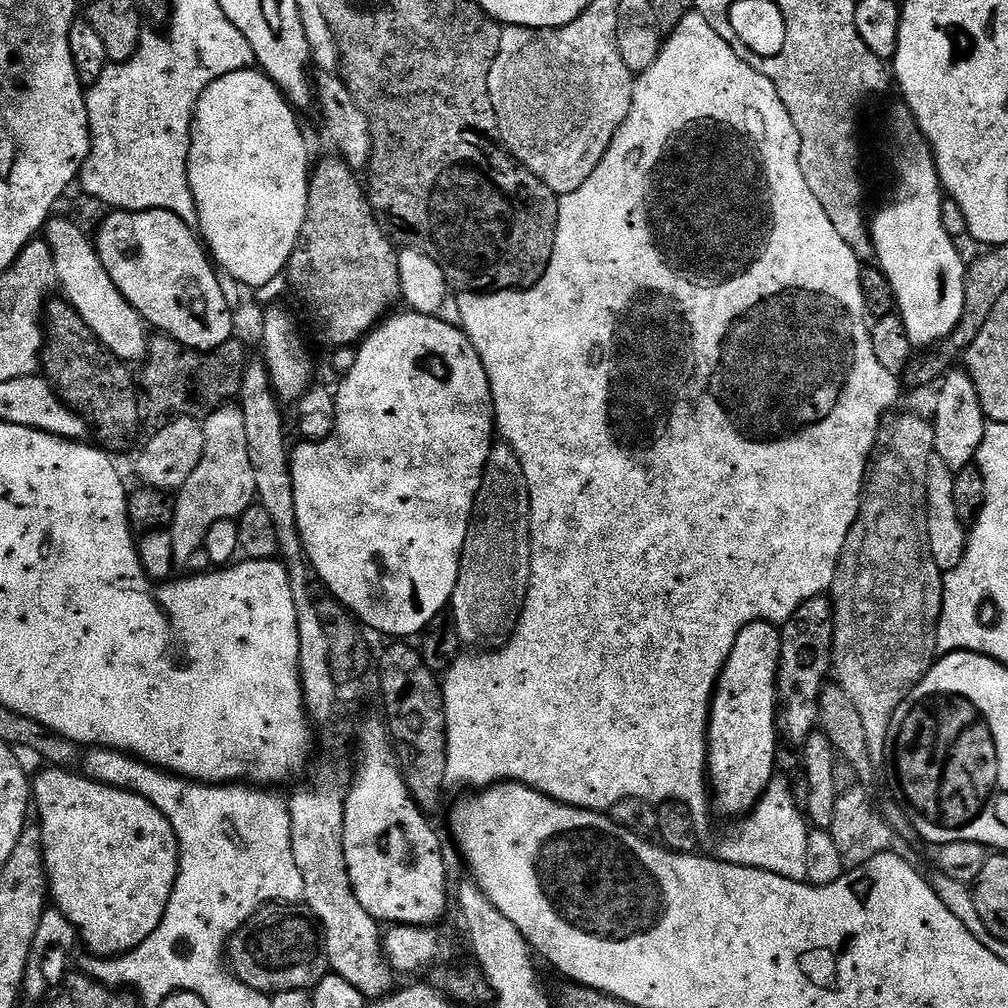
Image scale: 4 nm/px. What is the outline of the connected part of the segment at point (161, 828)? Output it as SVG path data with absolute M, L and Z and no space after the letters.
M48 766L34 776L34 804L40 807L38 827L44 835L44 865L48 871L48 891L51 903L61 912L76 929L81 941L88 943L87 951L101 958L120 958L132 953L135 948L142 946L154 930L162 922L166 914L166 906L170 902L170 894L174 890L176 875L180 869L180 843L174 834L174 826L170 826L163 814L149 800L133 792L123 792L120 788L111 788L109 784L100 784L83 774L75 776L72 770L64 766Z

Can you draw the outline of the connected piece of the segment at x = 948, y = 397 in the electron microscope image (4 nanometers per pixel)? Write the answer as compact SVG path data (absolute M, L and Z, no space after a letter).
M952 370L939 381L940 393L936 396L936 421L932 424L930 443L934 454L946 462L952 471L961 472L975 461L978 450L982 446L982 438L986 427L986 417L982 410L982 402L978 390L967 371Z

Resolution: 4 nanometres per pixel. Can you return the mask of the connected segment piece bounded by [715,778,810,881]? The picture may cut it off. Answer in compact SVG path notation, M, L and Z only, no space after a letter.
M773 778L768 784L768 791L760 799L759 804L752 809L747 818L741 819L740 824L732 833L729 834L728 840L724 840L717 846L715 855L724 860L727 864L737 864L747 868L761 868L767 872L778 874L782 878L791 880L806 881L806 842L810 831L809 821L805 813L796 805L796 796L792 793L792 788L786 781L780 778Z

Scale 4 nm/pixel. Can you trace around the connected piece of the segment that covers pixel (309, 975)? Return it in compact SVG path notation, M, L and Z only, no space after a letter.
M269 902L261 906L229 940L226 959L242 983L265 994L311 990L330 972L320 921L300 902Z

